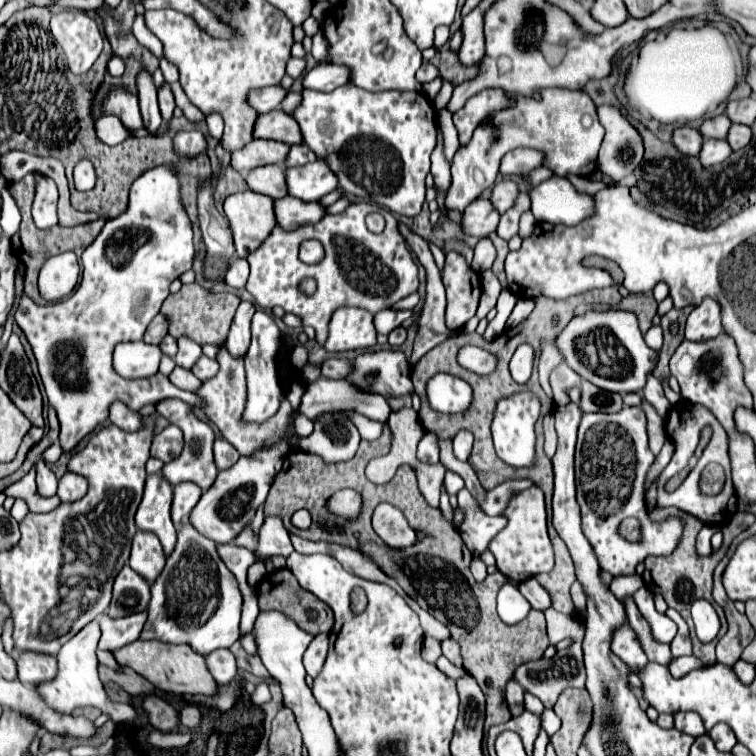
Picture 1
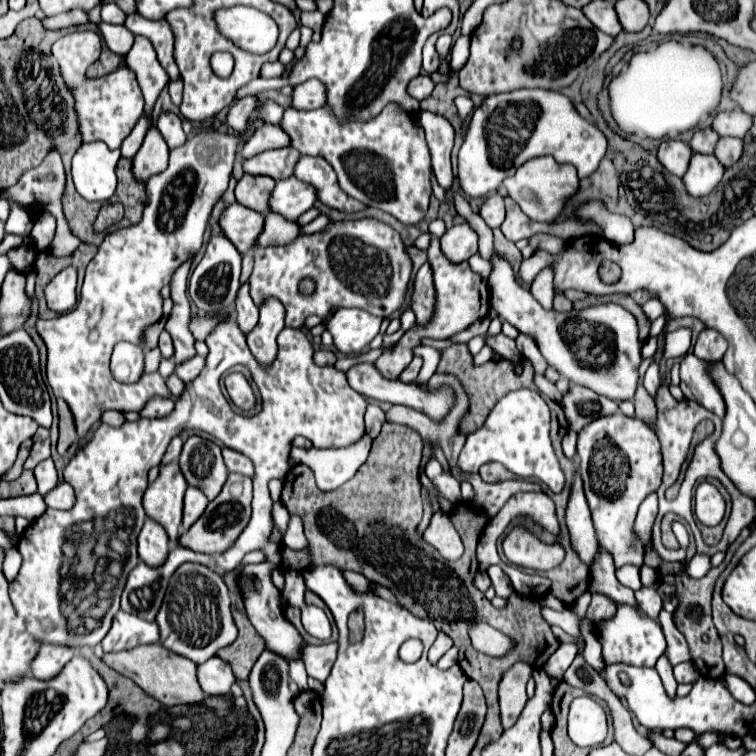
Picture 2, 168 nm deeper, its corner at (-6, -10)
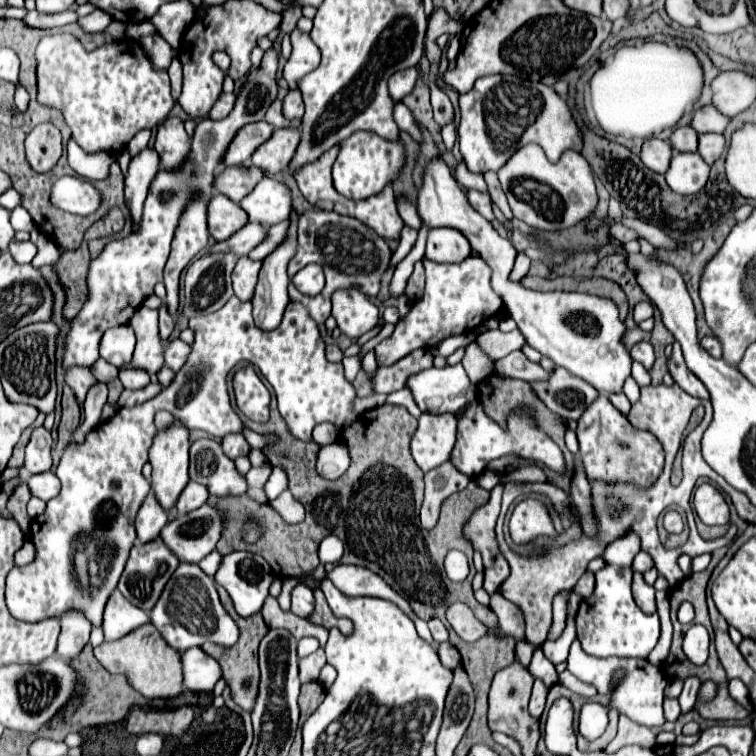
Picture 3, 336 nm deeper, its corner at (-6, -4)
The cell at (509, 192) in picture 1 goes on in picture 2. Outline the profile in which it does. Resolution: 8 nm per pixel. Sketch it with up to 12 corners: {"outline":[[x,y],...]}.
{"outline":[[490,194],[478,212],[490,228],[504,222],[504,200]]}

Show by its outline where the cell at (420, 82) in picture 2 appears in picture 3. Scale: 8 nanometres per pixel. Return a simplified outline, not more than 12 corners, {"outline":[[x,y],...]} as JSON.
{"outline":[[416,68],[396,72],[388,80],[392,98],[402,100],[414,90]]}

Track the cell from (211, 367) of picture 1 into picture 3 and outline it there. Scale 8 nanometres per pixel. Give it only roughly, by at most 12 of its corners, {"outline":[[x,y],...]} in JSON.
{"outline":[[172,340],[164,352],[166,366],[174,372],[188,360],[190,344]]}

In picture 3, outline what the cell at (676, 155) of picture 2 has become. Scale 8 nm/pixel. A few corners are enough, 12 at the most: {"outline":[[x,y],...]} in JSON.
{"outline":[[650,138],[642,146],[642,162],[666,174],[672,160],[668,140]]}

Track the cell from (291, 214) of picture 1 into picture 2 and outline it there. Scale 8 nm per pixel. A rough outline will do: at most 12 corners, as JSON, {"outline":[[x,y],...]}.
{"outline":[[266,214],[258,246],[284,246],[298,238],[298,224]]}

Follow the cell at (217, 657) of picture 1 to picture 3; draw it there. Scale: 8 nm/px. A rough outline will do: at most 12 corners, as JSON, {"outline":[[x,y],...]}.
{"outline":[[202,648],[182,652],[184,686],[212,692],[220,664]]}

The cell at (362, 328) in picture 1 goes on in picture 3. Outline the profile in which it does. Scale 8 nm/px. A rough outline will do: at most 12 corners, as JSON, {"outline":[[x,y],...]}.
{"outline":[[358,288],[332,294],[332,316],[352,340],[380,320],[378,306]]}

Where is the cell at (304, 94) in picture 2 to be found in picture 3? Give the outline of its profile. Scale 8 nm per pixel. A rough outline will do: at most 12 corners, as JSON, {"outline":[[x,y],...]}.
{"outline":[[300,90],[284,98],[284,116],[302,118],[304,102]]}

